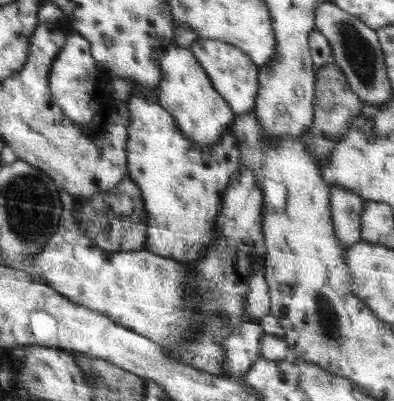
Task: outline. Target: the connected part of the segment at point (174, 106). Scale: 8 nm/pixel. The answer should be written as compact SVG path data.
M172 41L160 54L160 71L162 81L159 85L157 103L170 115L174 116L176 125L184 138L190 140L201 151L215 147L227 129L235 120L232 108L226 100L214 89L208 74L200 66L190 48L178 46Z

